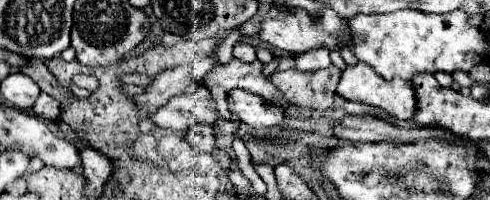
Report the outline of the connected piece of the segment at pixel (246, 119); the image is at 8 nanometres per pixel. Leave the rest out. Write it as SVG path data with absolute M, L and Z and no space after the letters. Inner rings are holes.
M233 89L227 93L229 111L237 115L237 121L253 129L269 129L283 123L283 111L279 107L267 107L259 95Z

